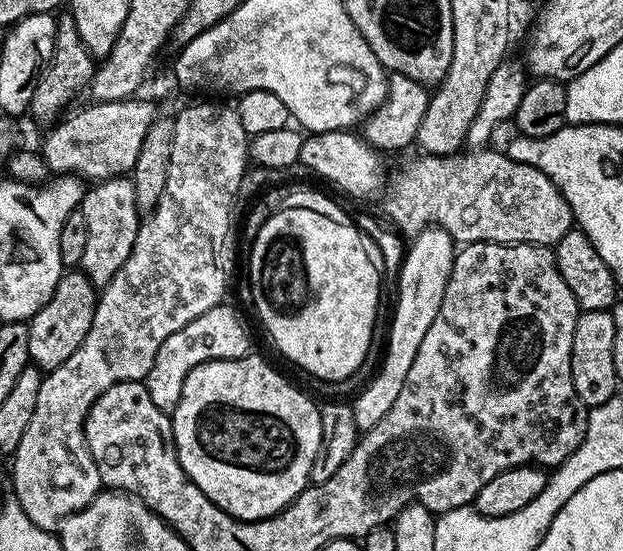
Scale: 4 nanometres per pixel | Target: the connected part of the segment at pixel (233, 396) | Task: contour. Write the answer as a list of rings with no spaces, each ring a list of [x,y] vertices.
[[[249,353],[240,359],[218,359],[217,361],[205,361],[197,365],[185,377],[185,385],[181,385],[181,397],[177,401],[174,412],[171,415],[171,432],[175,434],[175,448],[179,454],[181,465],[185,469],[187,478],[191,479],[226,515],[232,515],[235,519],[244,519],[251,523],[254,519],[267,519],[270,515],[277,515],[284,511],[295,498],[311,483],[311,470],[313,461],[321,449],[321,417],[319,416],[320,404],[314,403],[303,391],[298,391],[283,375],[278,375],[263,359],[258,359],[255,353]]]

